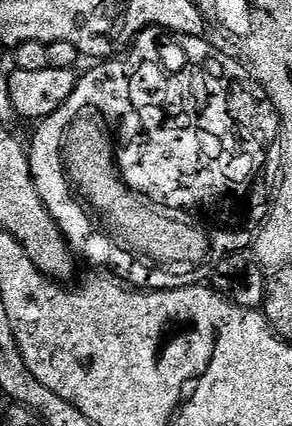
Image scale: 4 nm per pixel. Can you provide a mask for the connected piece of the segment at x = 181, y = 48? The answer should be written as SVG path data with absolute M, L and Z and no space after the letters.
M148 27L142 33L136 35L129 52L109 60L101 60L92 65L93 69L88 70L84 75L82 73L77 80L74 91L61 108L64 111L68 111L68 107L72 107L72 111L77 111L80 108L84 110L95 109L100 114L105 115L109 122L127 124L138 113L143 113L142 108L134 103L134 99L131 99L132 81L134 81L134 75L138 73L138 69L142 65L159 67L162 62L165 62L166 57L168 59L173 58L176 61L175 68L181 70L188 63L194 65L207 64L210 59L208 54L211 51L212 47L206 42L205 38L192 38L189 35L183 35L181 38L171 38L167 32L160 28Z

